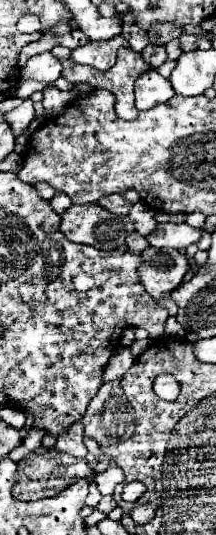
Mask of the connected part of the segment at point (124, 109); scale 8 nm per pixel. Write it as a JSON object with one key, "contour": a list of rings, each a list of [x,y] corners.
{"contour":[[[130,46],[118,50],[118,60],[116,64],[100,74],[90,74],[86,66],[70,66],[62,70],[62,76],[72,82],[86,82],[92,88],[106,88],[116,96],[116,114],[124,120],[132,120],[138,116],[138,110],[134,106],[134,82],[140,78],[144,72],[152,70],[148,62],[144,62],[142,54],[132,50]]]}

